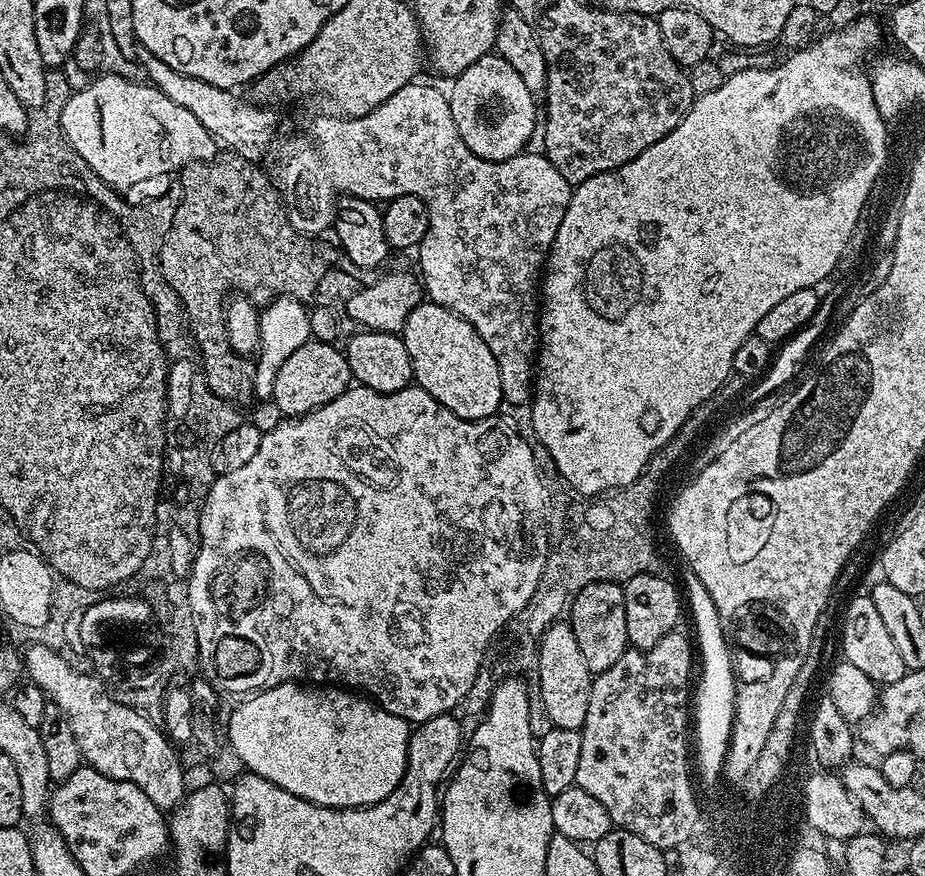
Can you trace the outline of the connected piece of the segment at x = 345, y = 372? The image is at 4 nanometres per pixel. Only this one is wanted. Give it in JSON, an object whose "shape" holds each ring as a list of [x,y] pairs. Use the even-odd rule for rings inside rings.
{"shape":[[[315,338],[307,340],[286,362],[282,362],[282,370],[278,370],[278,378],[274,378],[274,390],[270,400],[275,404],[281,417],[295,418],[305,416],[308,412],[318,410],[334,398],[338,398],[353,383],[354,377],[348,357],[343,351],[336,349],[335,343]]]}

